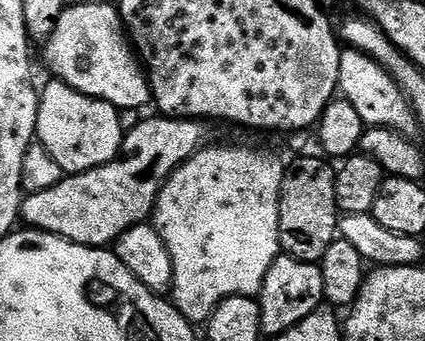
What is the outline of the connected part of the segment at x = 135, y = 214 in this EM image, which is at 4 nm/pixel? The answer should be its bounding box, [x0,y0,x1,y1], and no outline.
[20,118,206,248]

